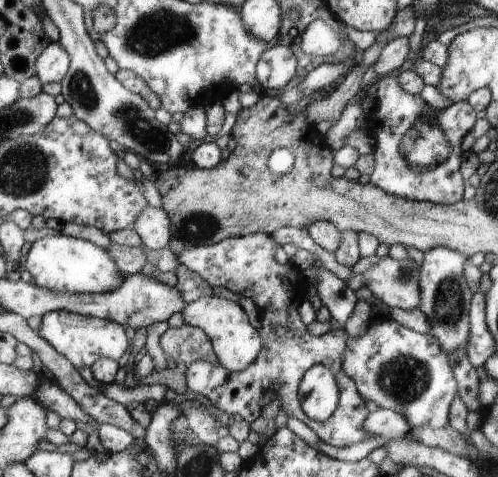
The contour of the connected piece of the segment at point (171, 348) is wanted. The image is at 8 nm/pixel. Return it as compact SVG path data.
M189 324L171 325L161 336L159 343L170 361L193 362L198 359L211 364L219 363L206 332Z

